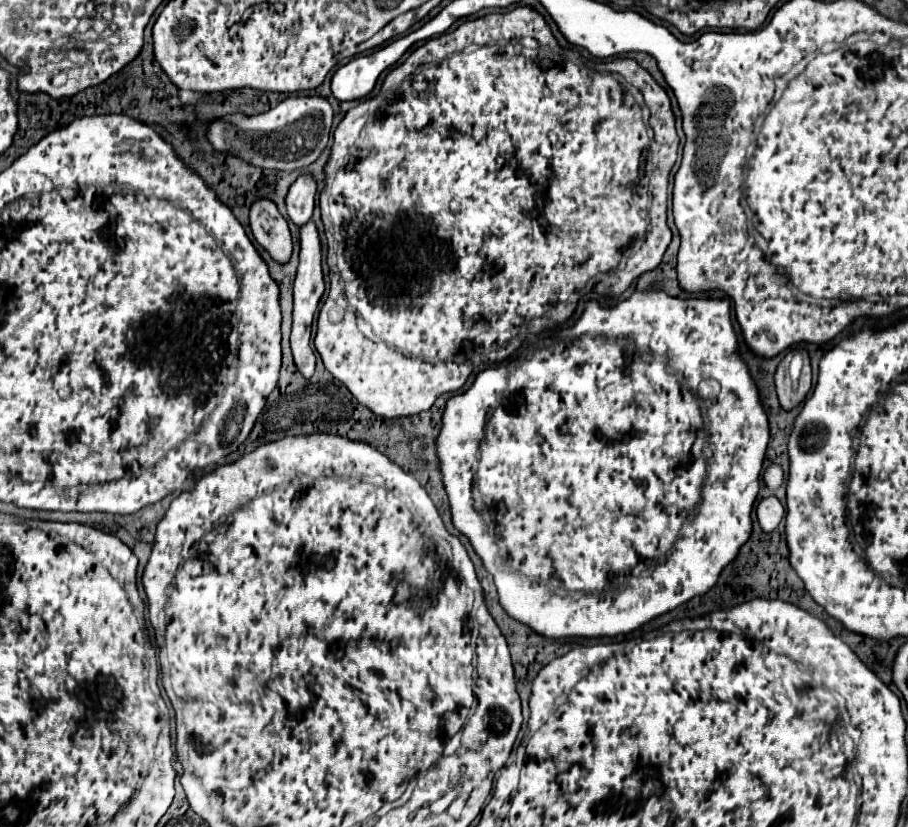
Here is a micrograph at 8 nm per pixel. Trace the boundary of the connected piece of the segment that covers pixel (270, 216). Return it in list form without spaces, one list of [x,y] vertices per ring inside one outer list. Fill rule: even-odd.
[[[261,198],[251,204],[249,224],[255,240],[273,256],[273,260],[285,264],[291,256],[291,234],[287,220],[279,214],[277,206],[269,198]]]

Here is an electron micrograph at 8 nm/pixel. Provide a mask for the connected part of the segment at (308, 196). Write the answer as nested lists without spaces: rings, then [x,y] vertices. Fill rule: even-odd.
[[[299,176],[287,194],[287,214],[289,220],[301,228],[311,220],[315,206],[317,184],[311,176]]]

